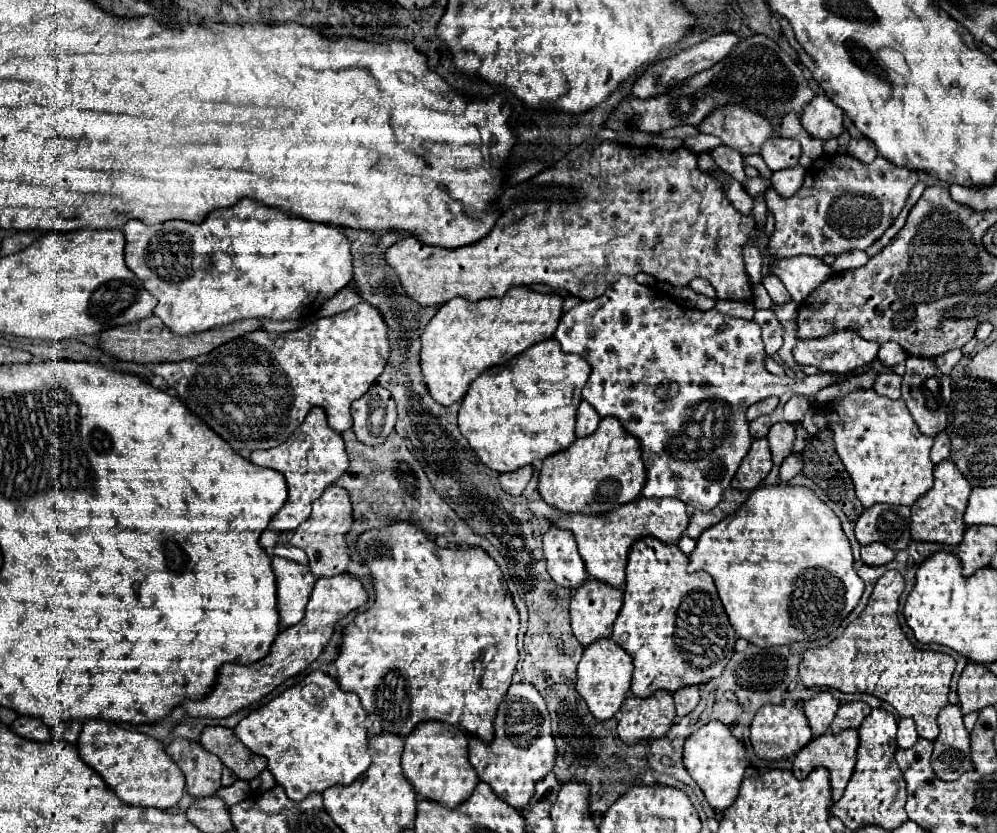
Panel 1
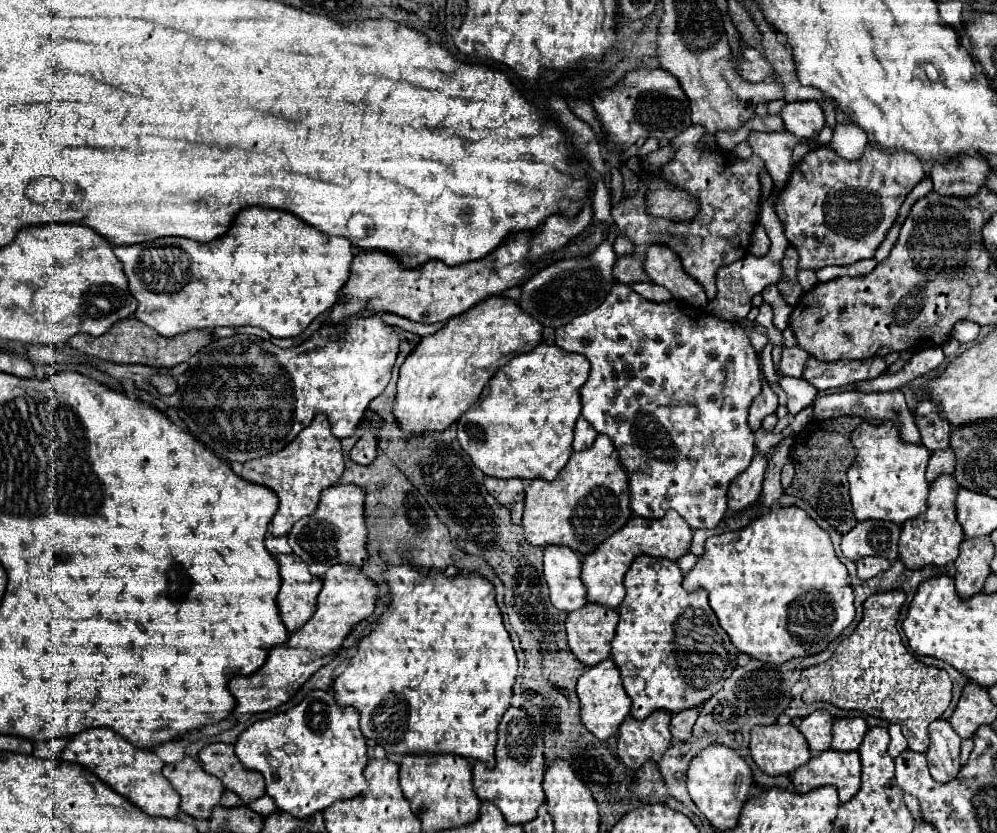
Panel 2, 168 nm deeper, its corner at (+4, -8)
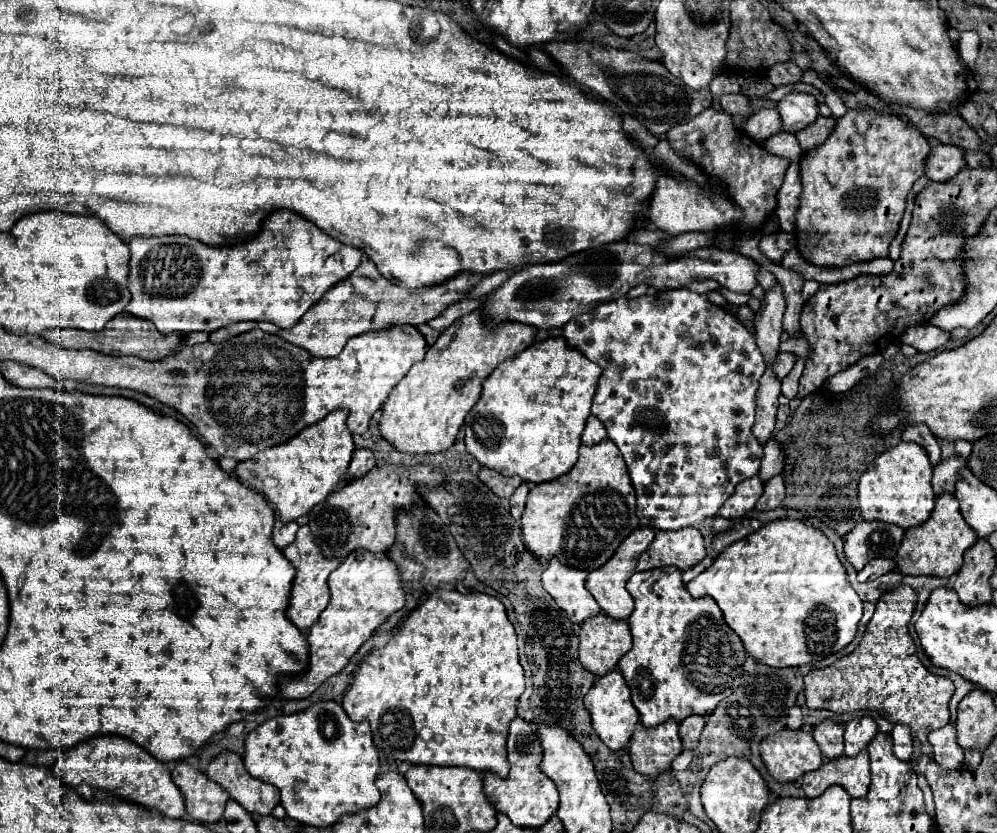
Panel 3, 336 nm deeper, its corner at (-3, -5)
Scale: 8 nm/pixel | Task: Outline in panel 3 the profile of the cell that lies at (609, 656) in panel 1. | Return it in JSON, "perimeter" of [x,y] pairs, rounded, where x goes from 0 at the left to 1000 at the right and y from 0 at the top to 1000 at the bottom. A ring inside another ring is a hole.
{"perimeter":[[[613,804],[607,812],[597,816],[597,821],[593,824],[593,828],[587,836],[587,850],[593,857],[597,879],[613,900],[623,900],[629,896],[633,881],[637,879],[637,869],[641,867],[641,855],[637,852],[637,848],[633,843],[633,828],[627,821],[621,804]]]}

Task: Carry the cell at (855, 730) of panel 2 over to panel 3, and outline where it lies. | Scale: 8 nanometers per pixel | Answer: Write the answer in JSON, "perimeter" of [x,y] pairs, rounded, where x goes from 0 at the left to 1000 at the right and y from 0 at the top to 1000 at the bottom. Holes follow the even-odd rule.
{"perimeter":[[[858,862],[848,872],[848,905],[858,908],[870,898],[872,888],[880,881],[880,869],[876,862]]]}

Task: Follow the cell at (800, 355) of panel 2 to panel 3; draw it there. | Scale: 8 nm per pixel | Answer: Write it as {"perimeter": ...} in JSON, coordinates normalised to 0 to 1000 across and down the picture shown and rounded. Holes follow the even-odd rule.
{"perimeter":[[[783,423],[783,425],[777,430],[777,435],[775,435],[775,442],[777,442],[779,454],[781,454],[781,456],[787,454],[787,451],[793,447],[795,437],[797,437],[797,425],[793,425],[793,423]]]}

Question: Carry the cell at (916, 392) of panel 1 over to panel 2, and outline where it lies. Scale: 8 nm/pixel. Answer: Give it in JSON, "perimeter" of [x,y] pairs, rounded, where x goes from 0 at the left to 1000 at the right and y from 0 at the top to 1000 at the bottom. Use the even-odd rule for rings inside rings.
{"perimeter":[[[925,479],[919,493],[919,510],[925,522],[925,534],[933,541],[953,537],[953,510],[943,501],[941,493],[943,491],[931,479]]]}

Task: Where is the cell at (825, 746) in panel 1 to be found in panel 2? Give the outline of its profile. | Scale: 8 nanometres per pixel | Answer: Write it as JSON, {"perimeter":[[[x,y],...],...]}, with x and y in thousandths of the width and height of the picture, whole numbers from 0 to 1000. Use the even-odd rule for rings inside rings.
{"perimeter":[[[826,902],[814,909],[806,921],[800,921],[794,930],[798,952],[810,952],[824,942],[837,942],[843,962],[853,962],[863,947],[863,906],[859,902]]]}

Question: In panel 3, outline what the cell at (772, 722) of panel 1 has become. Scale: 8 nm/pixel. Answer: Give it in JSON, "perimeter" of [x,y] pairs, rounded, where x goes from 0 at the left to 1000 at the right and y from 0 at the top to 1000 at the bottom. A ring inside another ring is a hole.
{"perimeter":[[[785,874],[785,879],[777,879],[765,888],[763,910],[779,939],[797,939],[807,927],[825,917],[823,900],[813,879],[791,874]]]}

